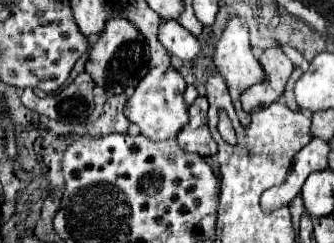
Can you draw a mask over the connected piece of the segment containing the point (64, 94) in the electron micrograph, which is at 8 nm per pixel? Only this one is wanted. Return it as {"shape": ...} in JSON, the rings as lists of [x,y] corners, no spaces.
{"shape":[[[83,75],[77,77],[67,89],[61,89],[53,95],[39,99],[31,89],[25,89],[21,99],[23,105],[39,115],[45,115],[55,121],[77,121],[85,123],[93,113],[93,81],[85,81]]]}

